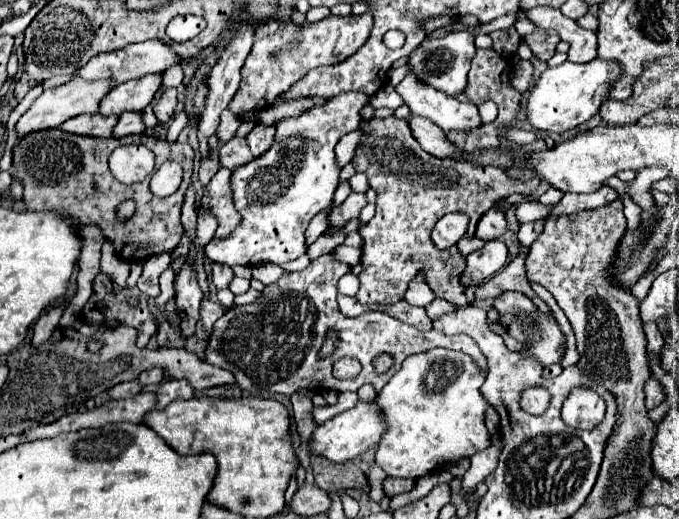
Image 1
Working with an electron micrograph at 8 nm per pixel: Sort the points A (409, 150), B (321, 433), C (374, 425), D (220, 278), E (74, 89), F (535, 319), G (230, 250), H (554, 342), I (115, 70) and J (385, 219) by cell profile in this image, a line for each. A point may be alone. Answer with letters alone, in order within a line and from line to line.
A J
B C
D
E
F H
G
I

